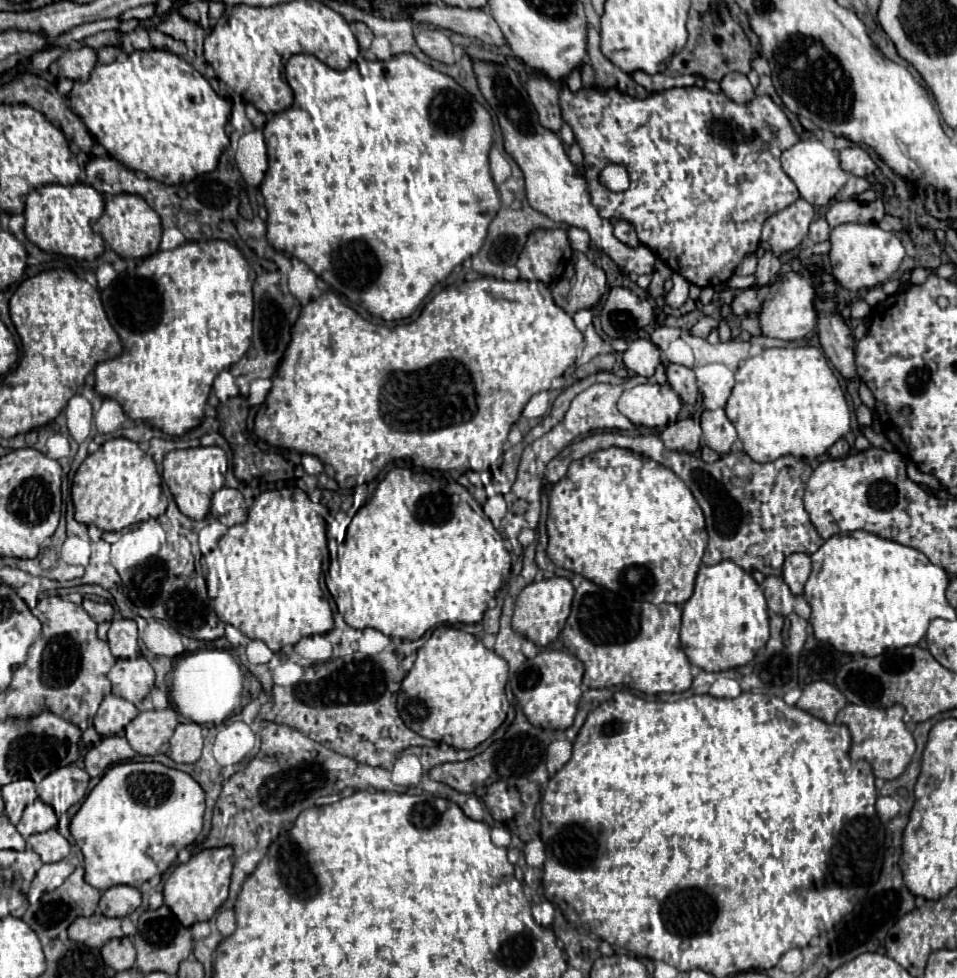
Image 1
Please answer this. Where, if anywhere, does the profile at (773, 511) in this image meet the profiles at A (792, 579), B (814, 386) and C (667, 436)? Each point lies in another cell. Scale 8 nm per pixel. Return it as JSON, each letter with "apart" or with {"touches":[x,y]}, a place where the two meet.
{"A":{"touches":[791,554]},"B":{"touches":[776,459]},"C":{"touches":[674,450]}}

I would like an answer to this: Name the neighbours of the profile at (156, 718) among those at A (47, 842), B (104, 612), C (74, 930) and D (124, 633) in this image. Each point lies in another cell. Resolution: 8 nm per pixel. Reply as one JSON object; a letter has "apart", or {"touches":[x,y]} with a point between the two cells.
{"A":"apart","B":"apart","C":"apart","D":"apart"}

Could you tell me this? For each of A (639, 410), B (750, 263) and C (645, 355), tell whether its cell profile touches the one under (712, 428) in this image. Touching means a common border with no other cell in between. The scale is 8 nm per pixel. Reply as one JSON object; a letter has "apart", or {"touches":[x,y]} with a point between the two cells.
{"A":"apart","B":"apart","C":"apart"}

